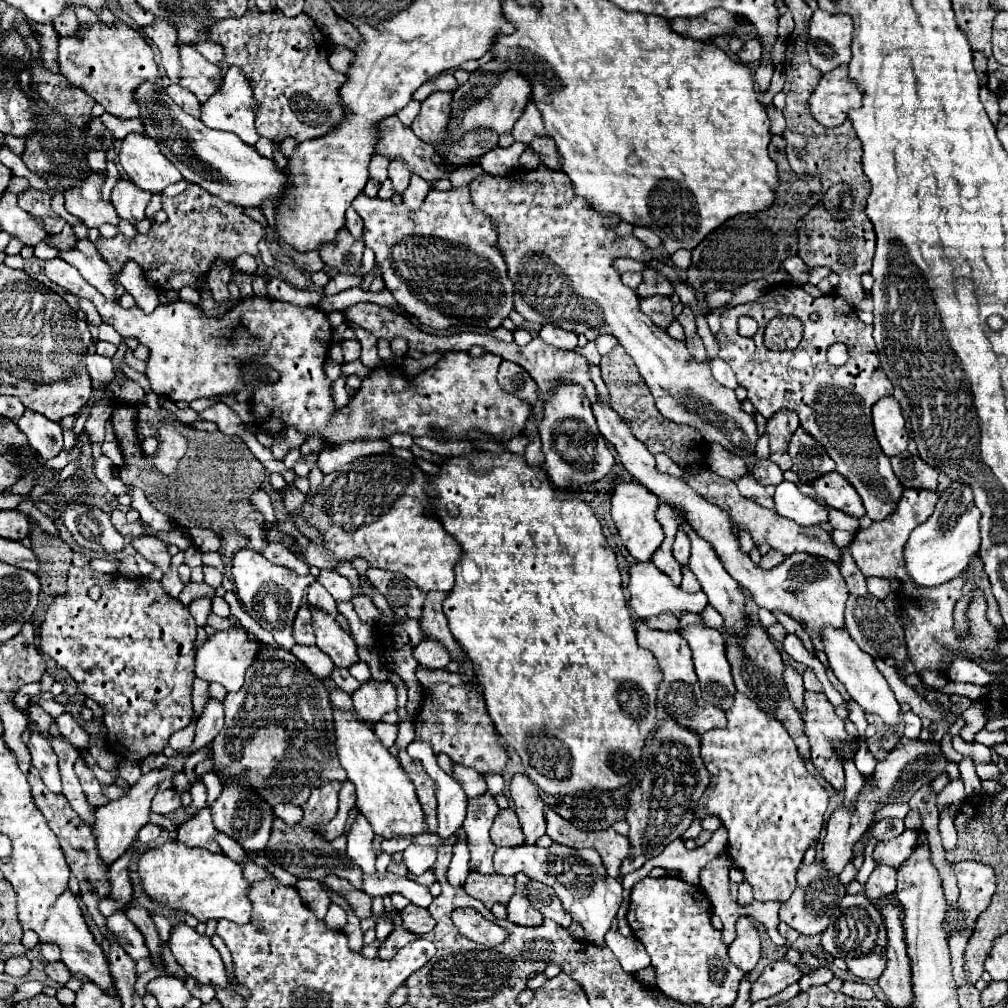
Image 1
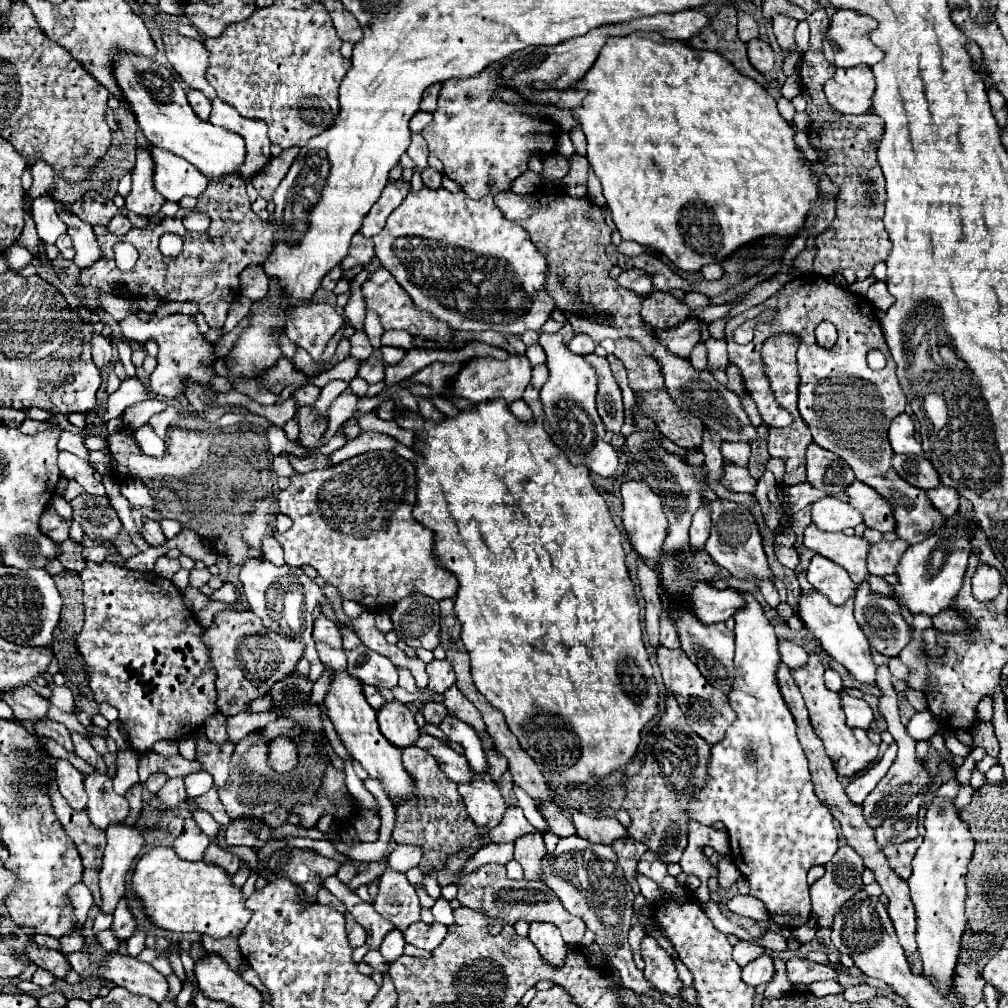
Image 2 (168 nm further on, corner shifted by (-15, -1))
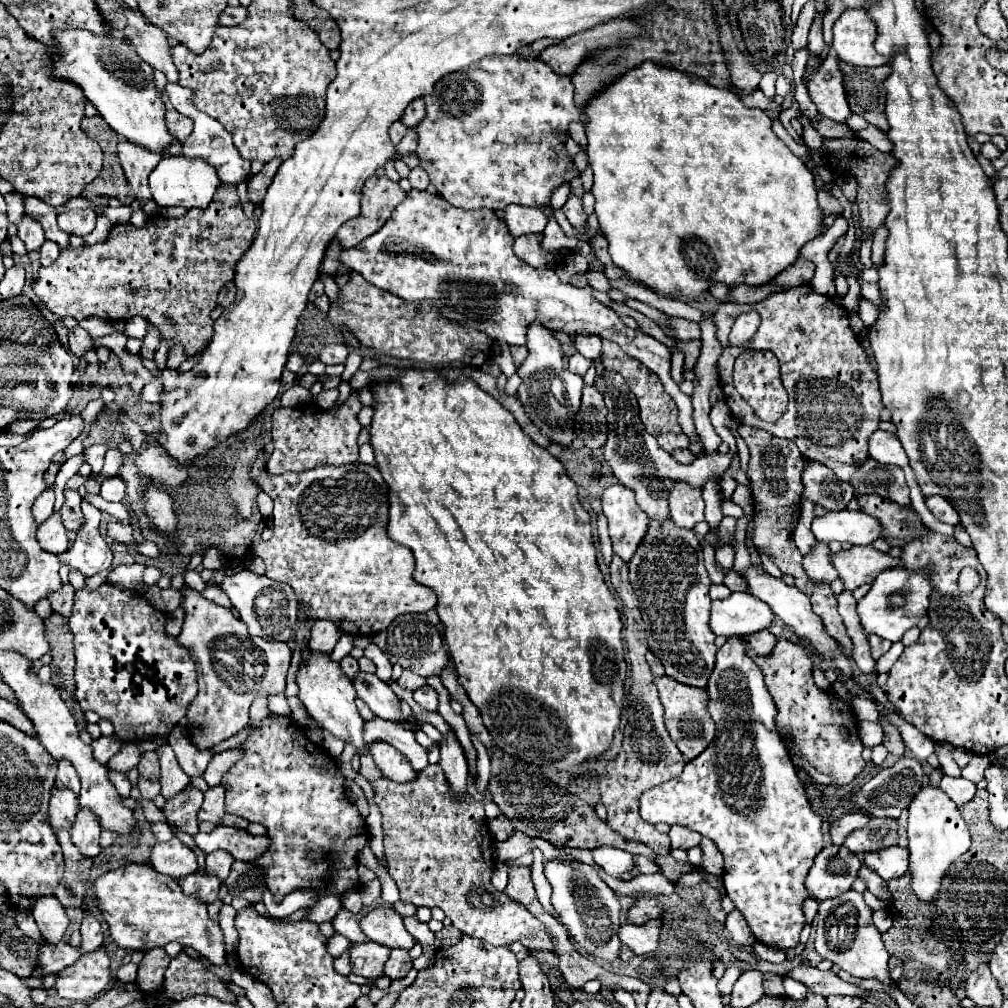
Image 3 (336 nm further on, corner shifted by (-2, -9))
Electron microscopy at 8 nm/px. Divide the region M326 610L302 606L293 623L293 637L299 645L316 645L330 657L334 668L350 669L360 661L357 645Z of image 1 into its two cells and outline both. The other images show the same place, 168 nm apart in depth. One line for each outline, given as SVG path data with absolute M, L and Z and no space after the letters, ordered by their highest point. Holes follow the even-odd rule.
M302 606L298 609L293 623L293 637L297 644L303 646L316 645L316 635L310 608L310 606Z
M310 608L316 635L316 647L330 657L334 668L350 669L351 665L360 661L357 645L339 625L336 619L328 615L326 610Z

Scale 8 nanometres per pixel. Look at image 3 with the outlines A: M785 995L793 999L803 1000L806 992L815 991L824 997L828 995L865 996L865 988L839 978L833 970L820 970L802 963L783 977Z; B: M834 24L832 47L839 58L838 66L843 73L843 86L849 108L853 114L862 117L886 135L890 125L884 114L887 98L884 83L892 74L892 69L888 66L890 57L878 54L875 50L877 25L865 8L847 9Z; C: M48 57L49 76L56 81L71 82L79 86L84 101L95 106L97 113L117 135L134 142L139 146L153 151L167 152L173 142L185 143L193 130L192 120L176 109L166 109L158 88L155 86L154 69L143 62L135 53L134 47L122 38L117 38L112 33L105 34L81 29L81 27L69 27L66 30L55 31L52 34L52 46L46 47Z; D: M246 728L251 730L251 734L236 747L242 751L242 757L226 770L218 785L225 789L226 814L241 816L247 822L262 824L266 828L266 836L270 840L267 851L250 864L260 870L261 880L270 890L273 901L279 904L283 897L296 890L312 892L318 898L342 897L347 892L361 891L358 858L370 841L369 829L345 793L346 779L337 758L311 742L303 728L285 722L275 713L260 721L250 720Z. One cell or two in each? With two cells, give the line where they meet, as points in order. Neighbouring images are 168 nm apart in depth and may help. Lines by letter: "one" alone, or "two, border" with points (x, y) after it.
A: two, border (786, 976), (800, 981), (808, 990)
B: two, border (839, 60), (861, 66), (887, 65)
C: two, border (166, 109), (163, 122), (166, 125), (166, 130), (176, 141)
D: one

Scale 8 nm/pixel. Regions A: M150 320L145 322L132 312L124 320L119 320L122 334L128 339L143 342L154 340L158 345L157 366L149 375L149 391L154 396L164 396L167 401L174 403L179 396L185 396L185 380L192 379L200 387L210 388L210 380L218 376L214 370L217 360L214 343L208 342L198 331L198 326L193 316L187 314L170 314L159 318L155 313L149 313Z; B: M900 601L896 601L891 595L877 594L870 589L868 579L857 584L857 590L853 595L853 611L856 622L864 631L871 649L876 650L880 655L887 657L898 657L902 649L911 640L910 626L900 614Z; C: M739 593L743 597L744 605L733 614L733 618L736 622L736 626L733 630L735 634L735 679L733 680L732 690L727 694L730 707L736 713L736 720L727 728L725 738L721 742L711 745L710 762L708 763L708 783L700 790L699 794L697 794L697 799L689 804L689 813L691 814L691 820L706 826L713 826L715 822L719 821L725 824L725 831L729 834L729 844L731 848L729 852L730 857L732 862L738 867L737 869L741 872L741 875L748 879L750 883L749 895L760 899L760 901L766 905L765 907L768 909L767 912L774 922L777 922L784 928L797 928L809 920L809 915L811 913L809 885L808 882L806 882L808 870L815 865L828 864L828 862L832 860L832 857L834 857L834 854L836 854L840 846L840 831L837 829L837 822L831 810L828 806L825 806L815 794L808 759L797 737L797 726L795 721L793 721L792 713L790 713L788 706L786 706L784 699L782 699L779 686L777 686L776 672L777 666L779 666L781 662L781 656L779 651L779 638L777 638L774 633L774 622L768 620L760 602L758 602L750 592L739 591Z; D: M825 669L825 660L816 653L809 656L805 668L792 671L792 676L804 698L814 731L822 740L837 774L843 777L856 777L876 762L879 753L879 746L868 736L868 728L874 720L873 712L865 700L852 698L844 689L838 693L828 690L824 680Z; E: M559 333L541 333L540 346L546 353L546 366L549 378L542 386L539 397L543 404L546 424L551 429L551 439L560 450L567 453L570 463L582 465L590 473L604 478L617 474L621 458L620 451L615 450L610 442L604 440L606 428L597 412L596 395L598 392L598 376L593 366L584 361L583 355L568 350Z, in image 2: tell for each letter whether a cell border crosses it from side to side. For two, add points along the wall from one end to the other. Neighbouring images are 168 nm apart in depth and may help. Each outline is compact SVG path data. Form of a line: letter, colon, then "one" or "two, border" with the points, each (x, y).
A: one
B: one
C: one
D: two, border (838, 693), (845, 721), (851, 727), (867, 729)
E: one

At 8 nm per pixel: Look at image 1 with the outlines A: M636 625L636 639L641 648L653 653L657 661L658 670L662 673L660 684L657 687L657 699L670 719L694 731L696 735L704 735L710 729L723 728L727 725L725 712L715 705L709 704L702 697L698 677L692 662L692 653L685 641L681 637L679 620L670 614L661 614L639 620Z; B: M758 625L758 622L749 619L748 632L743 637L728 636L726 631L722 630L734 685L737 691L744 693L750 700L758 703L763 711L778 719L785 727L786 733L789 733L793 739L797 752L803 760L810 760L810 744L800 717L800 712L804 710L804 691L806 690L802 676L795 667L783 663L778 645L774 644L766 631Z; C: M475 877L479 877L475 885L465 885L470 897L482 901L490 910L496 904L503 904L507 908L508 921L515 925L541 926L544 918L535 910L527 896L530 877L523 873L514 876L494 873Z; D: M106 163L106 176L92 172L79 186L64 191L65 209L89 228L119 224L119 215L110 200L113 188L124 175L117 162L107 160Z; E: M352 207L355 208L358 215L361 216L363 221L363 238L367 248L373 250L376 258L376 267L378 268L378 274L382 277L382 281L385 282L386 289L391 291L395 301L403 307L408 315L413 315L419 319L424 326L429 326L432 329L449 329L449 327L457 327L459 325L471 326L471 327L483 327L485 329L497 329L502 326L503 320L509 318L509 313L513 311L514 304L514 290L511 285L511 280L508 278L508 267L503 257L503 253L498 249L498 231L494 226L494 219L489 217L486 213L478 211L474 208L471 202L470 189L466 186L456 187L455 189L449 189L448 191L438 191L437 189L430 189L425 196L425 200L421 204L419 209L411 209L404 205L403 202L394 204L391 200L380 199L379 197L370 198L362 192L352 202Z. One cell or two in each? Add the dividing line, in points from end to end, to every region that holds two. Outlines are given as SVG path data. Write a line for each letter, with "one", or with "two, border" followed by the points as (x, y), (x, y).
A: two, border (645, 620), (653, 628), (677, 631)
B: two, border (786, 665), (782, 673), (782, 681), (790, 700), (799, 712)
C: two, border (514, 876), (515, 892), (508, 900), (506, 906)
D: two, border (106, 176), (102, 183), (101, 195), (109, 202)
E: one

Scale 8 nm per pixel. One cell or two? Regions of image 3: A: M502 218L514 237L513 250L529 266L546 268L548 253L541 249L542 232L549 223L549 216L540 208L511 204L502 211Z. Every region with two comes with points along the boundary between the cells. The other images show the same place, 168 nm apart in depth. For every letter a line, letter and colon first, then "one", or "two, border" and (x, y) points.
A: two, border (541, 233), (528, 233), (514, 238)

